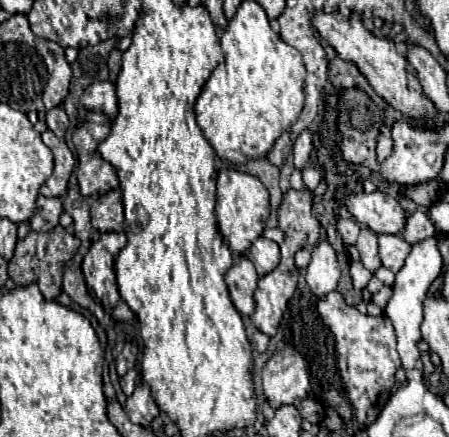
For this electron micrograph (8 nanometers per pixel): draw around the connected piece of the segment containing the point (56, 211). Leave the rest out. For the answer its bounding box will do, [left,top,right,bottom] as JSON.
[31,198,63,232]

